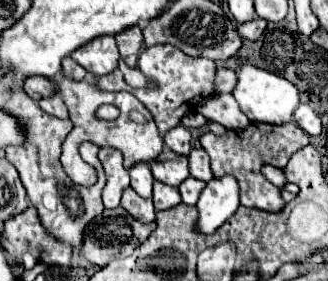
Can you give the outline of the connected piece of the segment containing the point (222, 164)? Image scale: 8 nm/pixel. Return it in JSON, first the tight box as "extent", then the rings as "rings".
{"extent":[201,123,309,211],"rings":[[[249,123],[243,131],[227,131],[223,137],[213,135],[211,131],[201,137],[203,149],[211,157],[211,169],[215,177],[223,175],[235,175],[241,187],[241,205],[245,207],[255,207],[263,211],[279,211],[283,209],[283,199],[281,199],[281,189],[269,183],[261,175],[261,165],[271,163],[275,167],[285,167],[287,159],[301,147],[309,143],[309,135],[297,125],[297,123],[283,123],[279,127],[271,127],[267,123]]]}

